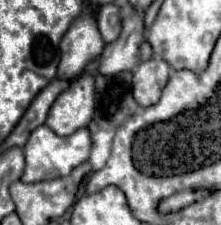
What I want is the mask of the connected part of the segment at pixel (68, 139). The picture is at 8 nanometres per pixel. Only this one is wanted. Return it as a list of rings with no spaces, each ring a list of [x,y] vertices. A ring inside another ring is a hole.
[[[39,126],[37,130],[31,132],[31,138],[27,140],[27,144],[23,146],[23,154],[25,154],[25,172],[21,176],[21,182],[39,182],[45,178],[57,178],[57,176],[67,176],[75,166],[83,164],[89,158],[89,150],[91,150],[91,136],[87,128],[77,130],[71,136],[57,136],[51,128],[47,126]]]

